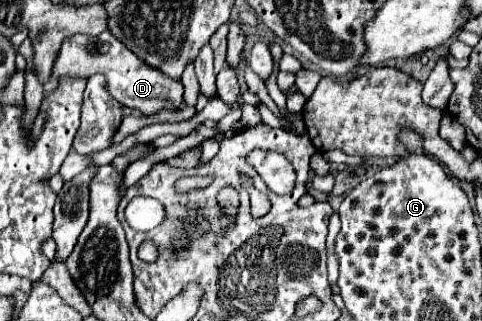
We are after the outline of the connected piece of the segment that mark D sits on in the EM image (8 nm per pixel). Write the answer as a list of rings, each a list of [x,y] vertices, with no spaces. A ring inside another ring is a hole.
[[[109,31],[97,35],[97,37],[85,37],[85,35],[73,35],[63,41],[61,51],[53,63],[53,77],[57,81],[61,79],[87,79],[95,73],[105,75],[107,89],[119,103],[137,109],[143,115],[157,113],[161,109],[179,109],[183,105],[183,85],[179,81],[173,81],[171,77],[165,77],[161,69],[153,69],[151,65],[145,65],[135,53],[131,53],[121,41],[117,41]]]

